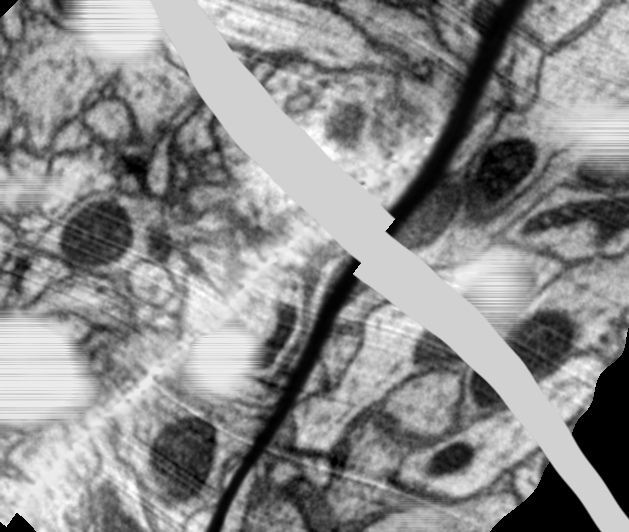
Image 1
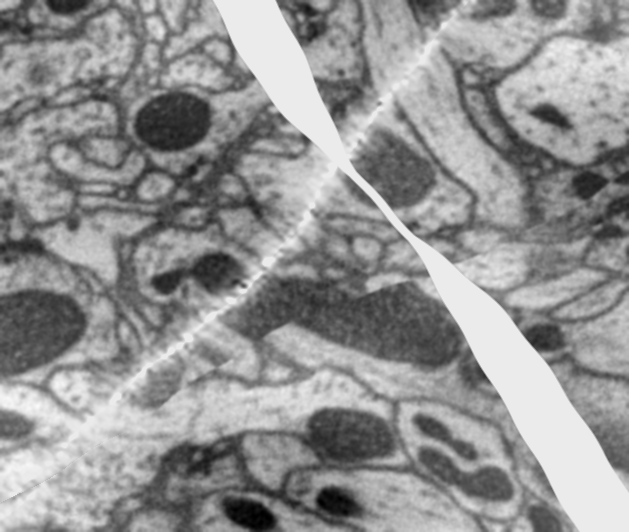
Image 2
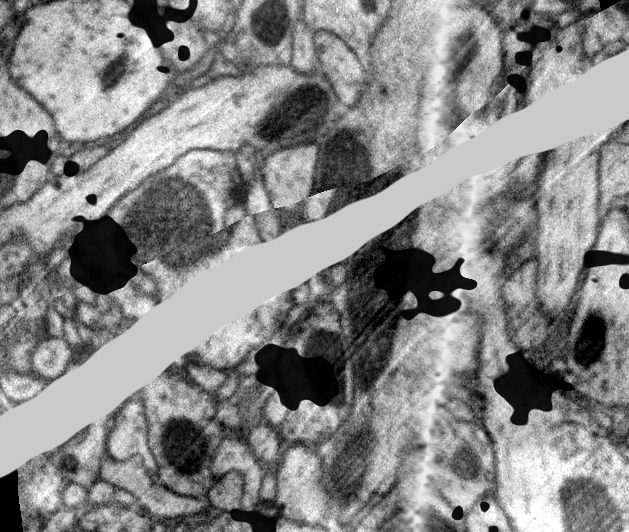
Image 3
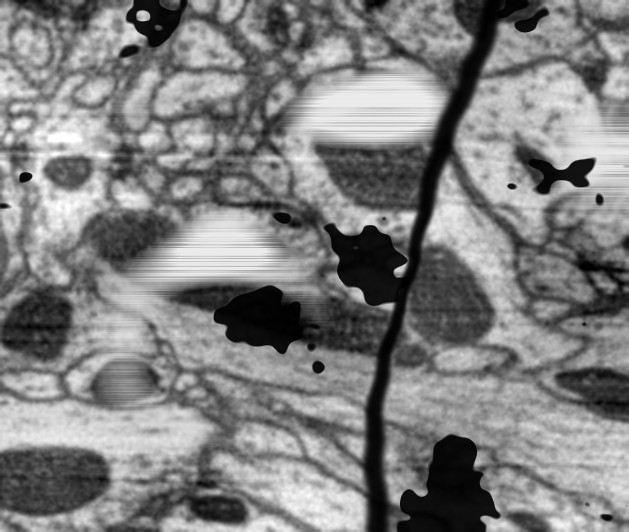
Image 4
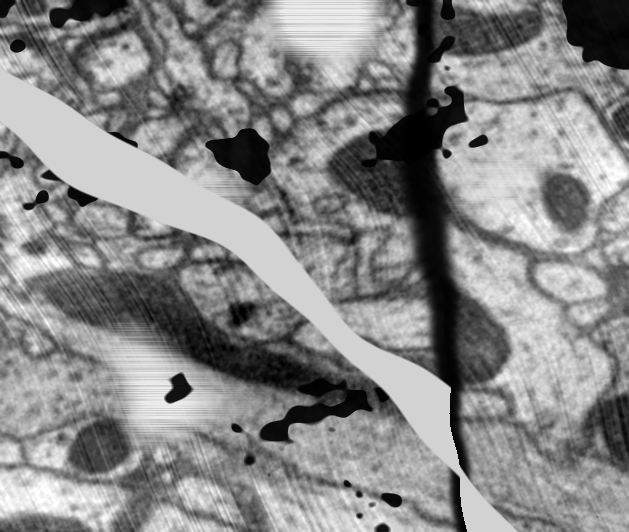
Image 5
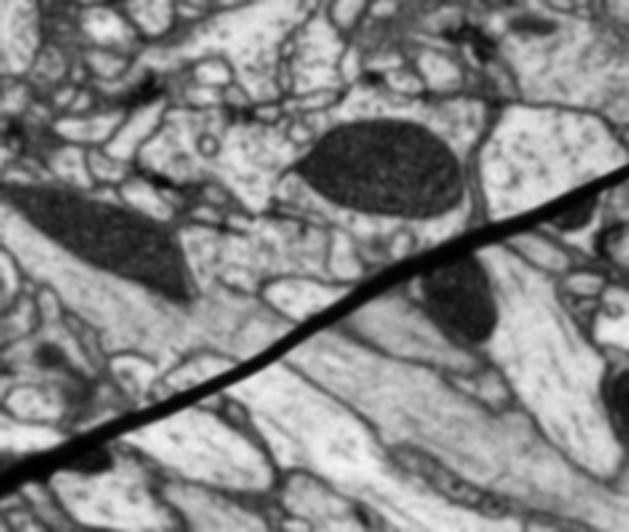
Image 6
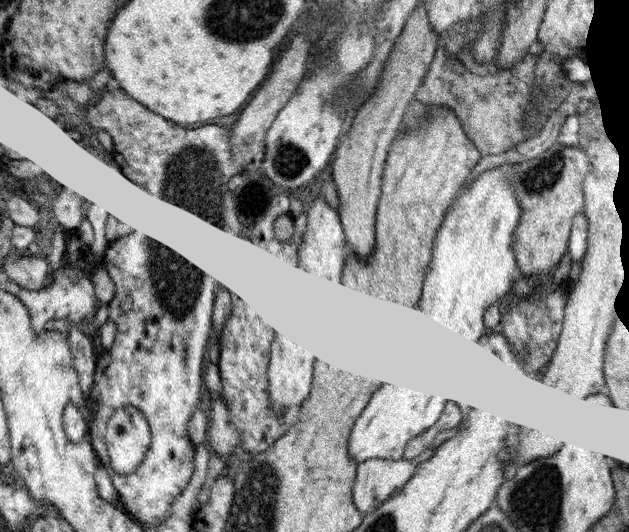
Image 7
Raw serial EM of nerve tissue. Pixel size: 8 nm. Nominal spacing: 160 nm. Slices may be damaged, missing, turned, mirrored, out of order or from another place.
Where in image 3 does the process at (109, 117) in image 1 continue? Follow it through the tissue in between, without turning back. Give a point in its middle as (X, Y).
(50, 360)

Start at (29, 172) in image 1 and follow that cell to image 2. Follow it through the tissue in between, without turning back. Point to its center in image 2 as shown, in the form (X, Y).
(172, 0)

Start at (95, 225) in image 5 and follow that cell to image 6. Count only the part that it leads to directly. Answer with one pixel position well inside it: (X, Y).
(106, 171)

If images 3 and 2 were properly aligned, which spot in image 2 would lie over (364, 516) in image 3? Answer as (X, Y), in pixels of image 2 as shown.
(57, 287)

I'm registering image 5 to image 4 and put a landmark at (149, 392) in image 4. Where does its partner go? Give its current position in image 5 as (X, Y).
(125, 460)

